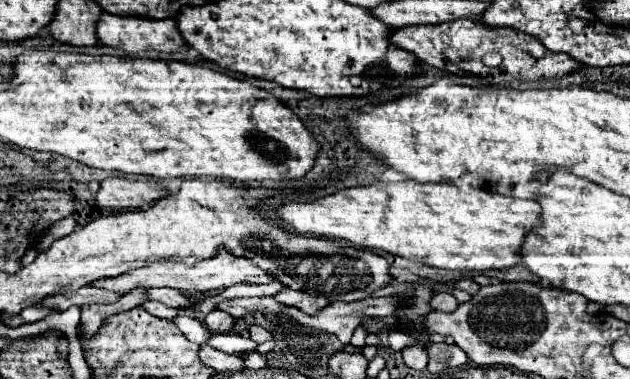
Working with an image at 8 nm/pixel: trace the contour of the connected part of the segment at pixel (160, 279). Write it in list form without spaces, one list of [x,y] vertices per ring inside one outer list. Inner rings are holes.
[[[219,248],[219,252],[215,256],[211,256],[209,260],[199,260],[195,264],[185,264],[185,262],[159,262],[159,264],[149,264],[147,268],[137,268],[131,270],[123,276],[115,276],[115,278],[103,278],[97,280],[95,286],[103,286],[109,288],[113,292],[125,294],[137,286],[143,288],[151,288],[151,286],[171,286],[171,288],[179,288],[179,290],[197,290],[197,292],[209,292],[209,290],[217,290],[217,288],[227,288],[239,282],[251,282],[251,284],[269,284],[273,282],[273,276],[263,272],[257,264],[253,264],[251,260],[247,260],[247,256],[231,256],[231,252],[227,252],[225,248]]]

